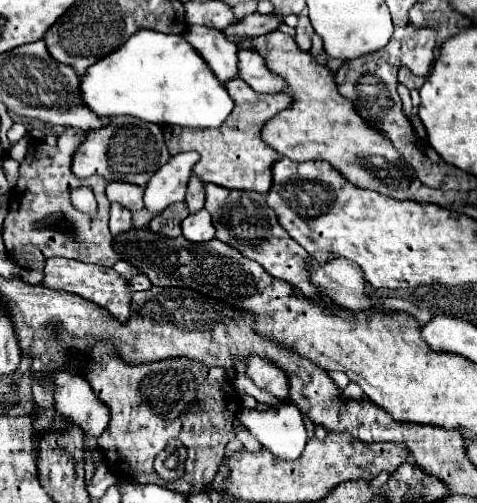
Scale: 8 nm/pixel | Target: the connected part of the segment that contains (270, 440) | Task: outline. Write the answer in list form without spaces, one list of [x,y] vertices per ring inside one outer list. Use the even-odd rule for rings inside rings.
[[[292,402],[259,411],[241,407],[239,421],[277,459],[297,459],[307,443],[303,415]]]

